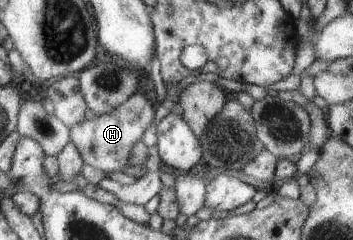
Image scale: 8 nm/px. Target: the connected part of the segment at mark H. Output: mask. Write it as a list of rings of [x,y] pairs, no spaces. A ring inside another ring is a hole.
[[[135,93],[125,99],[112,111],[95,116],[92,121],[84,120],[69,128],[70,142],[77,149],[83,164],[105,171],[107,174],[119,171],[126,165],[132,145],[141,141],[143,131],[152,122],[155,104],[150,103],[141,93]]]

